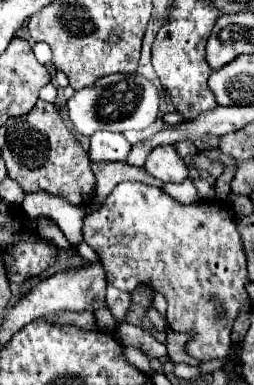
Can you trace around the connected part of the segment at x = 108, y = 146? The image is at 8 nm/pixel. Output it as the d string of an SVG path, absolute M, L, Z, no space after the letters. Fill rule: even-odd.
M100 131L94 133L90 139L90 159L92 163L100 163L100 161L124 161L130 153L132 145L124 139L122 133L108 133L108 131Z

